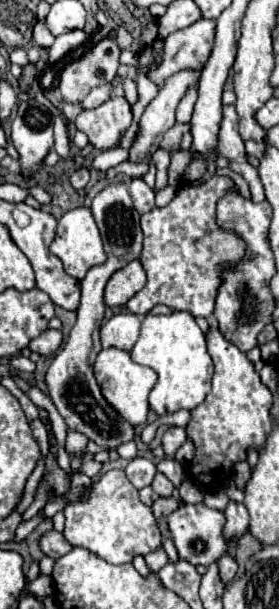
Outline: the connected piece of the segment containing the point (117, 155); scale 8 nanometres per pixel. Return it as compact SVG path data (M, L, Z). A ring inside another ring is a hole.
M116 146L116 148L112 148L112 150L100 152L100 154L92 160L92 168L94 168L94 170L108 170L108 168L114 168L114 166L122 164L126 158L128 158L128 150Z

